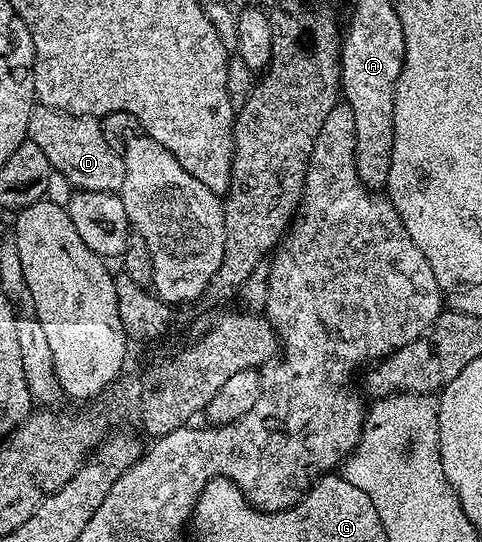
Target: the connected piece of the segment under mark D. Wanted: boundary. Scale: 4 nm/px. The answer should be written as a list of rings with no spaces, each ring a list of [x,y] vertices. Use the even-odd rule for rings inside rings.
[[[36,103],[29,114],[27,139],[37,142],[45,150],[52,169],[59,172],[75,190],[85,192],[118,193],[125,182],[125,162],[122,155],[105,142],[102,123],[93,116],[78,116],[68,112],[58,112]]]

